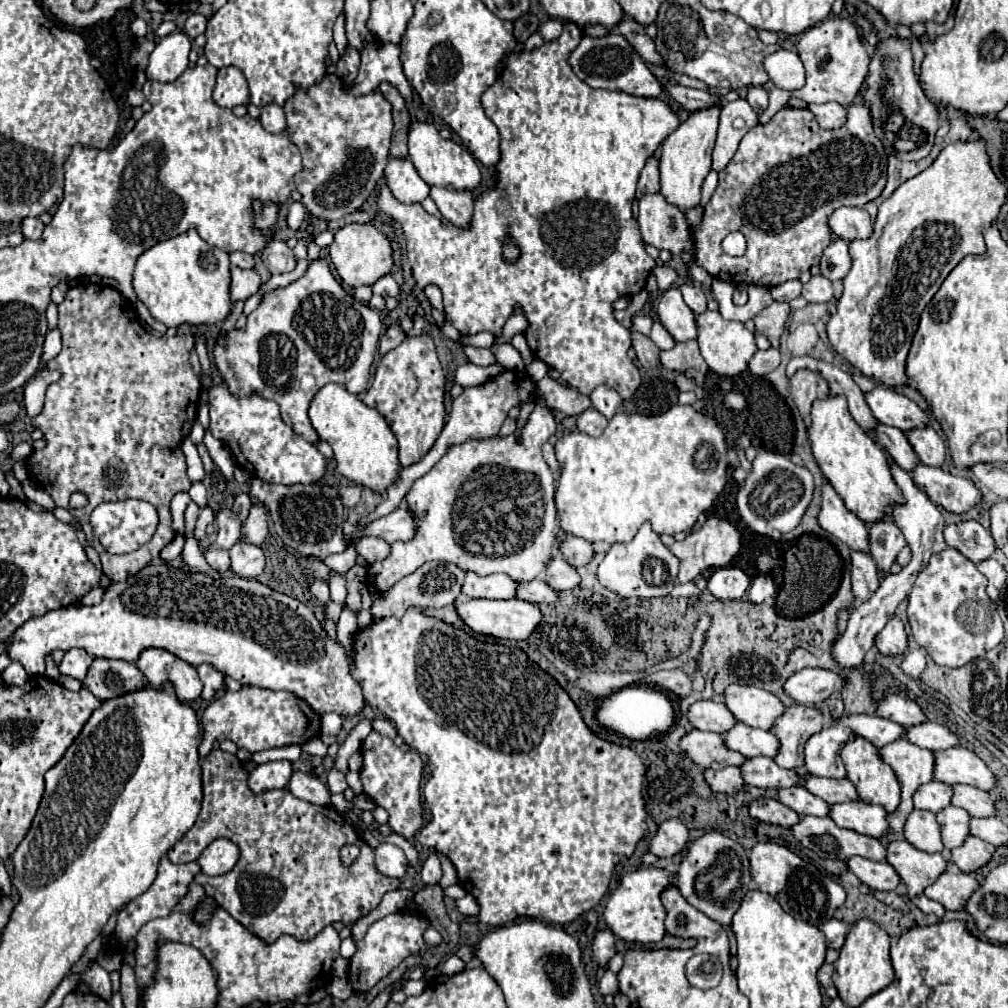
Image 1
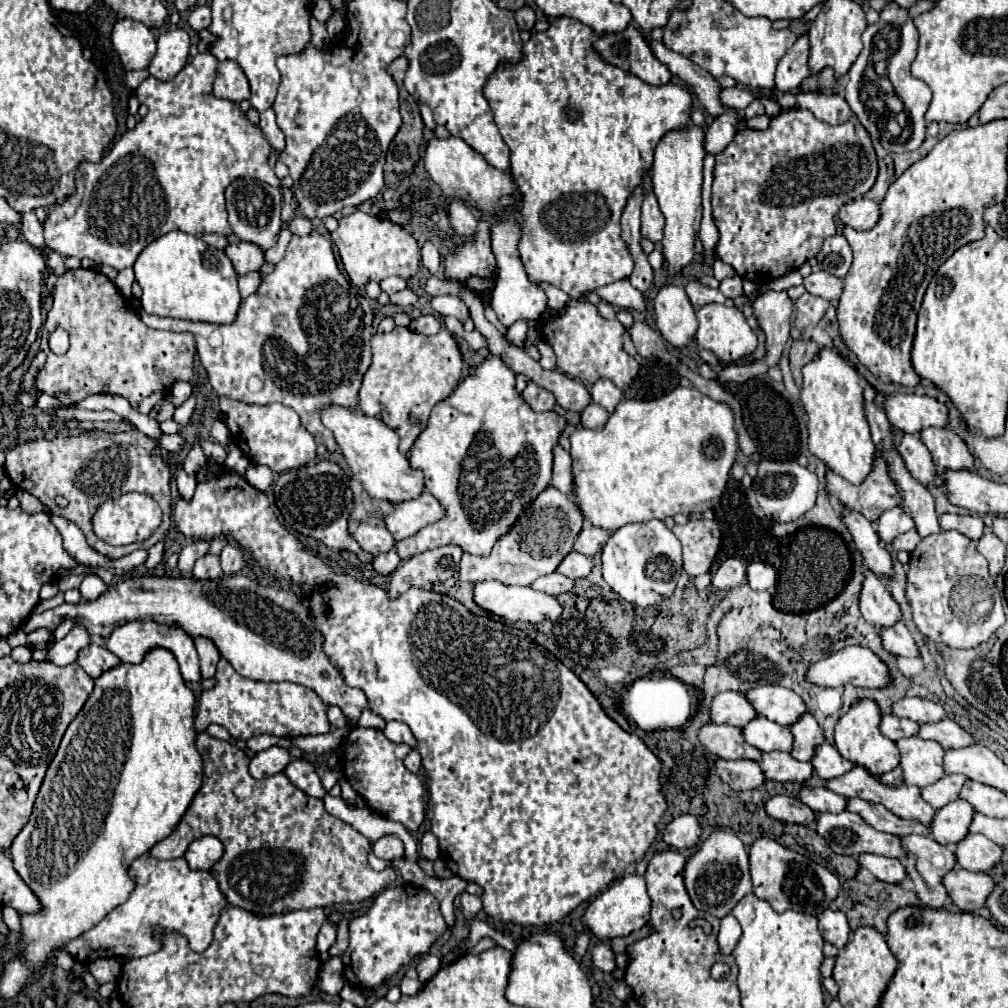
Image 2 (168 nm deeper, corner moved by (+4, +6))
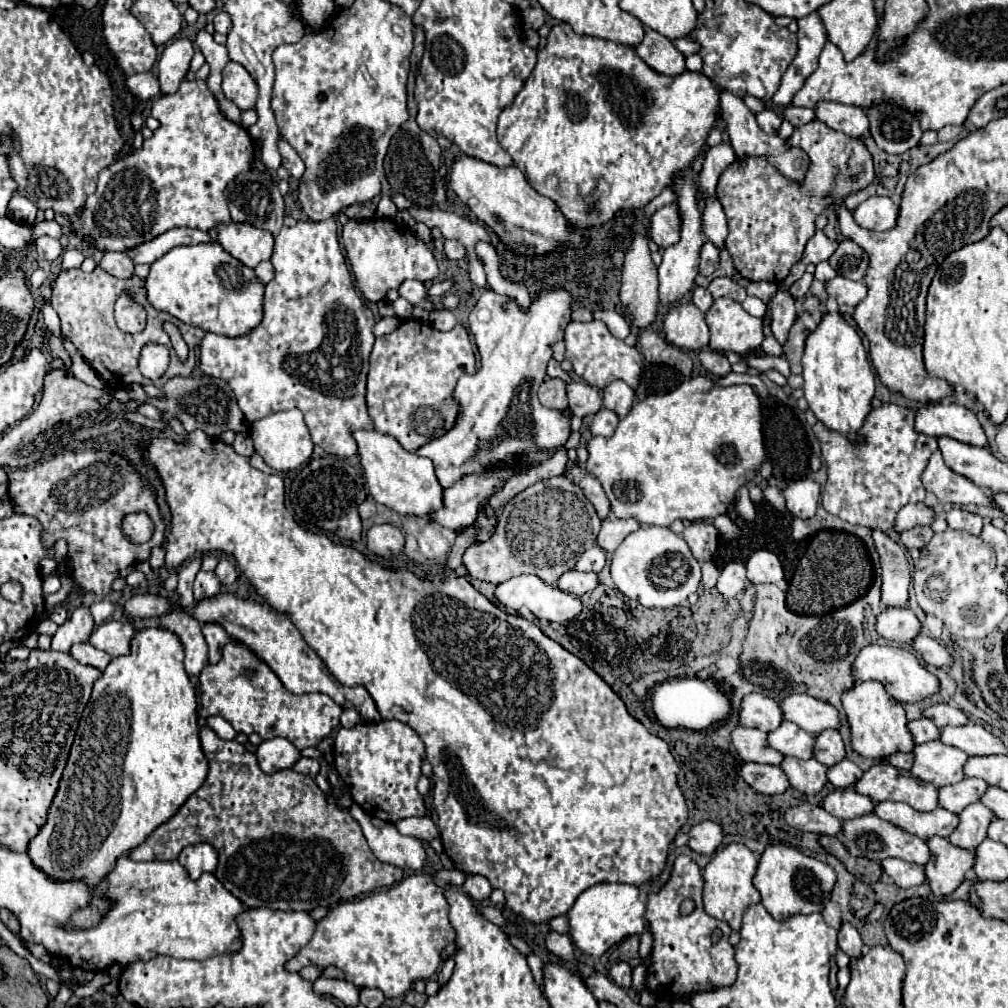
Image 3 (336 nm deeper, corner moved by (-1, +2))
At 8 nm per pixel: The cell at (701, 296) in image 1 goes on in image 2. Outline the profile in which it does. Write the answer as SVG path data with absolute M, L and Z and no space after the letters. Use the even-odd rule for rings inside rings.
M690 281L686 285L686 293L688 293L690 303L694 305L694 309L700 309L702 305L708 305L708 303L726 303L726 297L720 295L718 289L706 287L700 281Z

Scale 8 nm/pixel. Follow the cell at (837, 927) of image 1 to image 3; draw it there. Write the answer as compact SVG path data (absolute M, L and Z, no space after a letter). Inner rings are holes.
M851 923L841 925L841 929L839 929L839 947L851 959L859 959L863 955L863 941L859 937L859 931Z

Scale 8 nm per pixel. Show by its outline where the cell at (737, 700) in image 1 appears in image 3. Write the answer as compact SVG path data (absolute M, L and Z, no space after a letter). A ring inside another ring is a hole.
M805 693L789 695L781 701L781 707L783 707L783 715L787 721L797 723L801 729L813 735L819 735L825 729L841 727L839 711L833 705L819 701L811 695L805 695Z

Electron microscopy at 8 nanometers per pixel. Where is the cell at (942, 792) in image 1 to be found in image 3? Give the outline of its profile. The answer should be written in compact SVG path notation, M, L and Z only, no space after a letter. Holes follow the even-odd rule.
M965 777L955 785L947 785L939 789L939 805L953 813L961 813L967 805L977 803L981 795L987 791L987 787L989 785L983 779Z

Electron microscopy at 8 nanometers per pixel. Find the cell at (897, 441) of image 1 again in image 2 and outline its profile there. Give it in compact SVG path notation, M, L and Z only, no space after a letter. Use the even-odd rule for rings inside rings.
M904 433L898 445L898 453L902 455L908 471L914 479L918 479L924 485L940 485L938 469L932 463L930 451L924 447L924 443L916 435Z

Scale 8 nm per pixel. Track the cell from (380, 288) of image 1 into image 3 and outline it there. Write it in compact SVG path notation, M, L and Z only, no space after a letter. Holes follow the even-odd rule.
M405 281L401 287L399 287L399 293L403 299L407 299L411 305L417 305L425 311L433 311L433 301L429 299L427 295L427 287L425 283L421 281Z

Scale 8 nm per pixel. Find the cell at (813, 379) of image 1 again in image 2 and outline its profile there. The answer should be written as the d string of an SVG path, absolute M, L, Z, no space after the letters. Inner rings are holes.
M796 339L790 345L790 371L796 385L802 385L802 367L818 357L818 345L810 339Z

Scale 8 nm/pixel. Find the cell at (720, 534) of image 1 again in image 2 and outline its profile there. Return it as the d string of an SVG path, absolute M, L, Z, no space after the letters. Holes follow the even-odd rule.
M694 519L686 525L676 525L672 533L682 543L684 573L688 577L702 575L710 569L722 541L722 529L716 521Z

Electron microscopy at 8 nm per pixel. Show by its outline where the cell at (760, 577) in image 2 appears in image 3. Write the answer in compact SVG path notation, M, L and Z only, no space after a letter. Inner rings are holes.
M757 549L747 561L747 579L751 583L779 583L783 579L783 567L773 551Z

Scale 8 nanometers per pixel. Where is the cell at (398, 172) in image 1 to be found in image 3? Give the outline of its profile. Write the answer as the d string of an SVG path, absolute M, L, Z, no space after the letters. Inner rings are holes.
M383 197L377 205L375 217L377 219L395 219L395 215L397 215L397 207L393 205L393 201L389 197Z

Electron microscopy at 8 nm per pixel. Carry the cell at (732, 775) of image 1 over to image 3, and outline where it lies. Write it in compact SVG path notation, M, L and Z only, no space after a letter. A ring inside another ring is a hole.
M745 763L741 767L741 777L763 795L781 795L789 787L789 779L781 767Z

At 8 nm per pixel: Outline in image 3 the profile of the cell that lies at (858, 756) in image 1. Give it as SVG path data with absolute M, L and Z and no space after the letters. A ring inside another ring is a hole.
M857 681L851 689L845 689L845 693L841 695L841 701L843 701L847 721L851 727L851 745L863 757L887 759L889 755L893 755L897 751L911 751L915 747L913 735L907 729L909 721L905 717L905 709L897 699L893 699L885 691L883 683Z

